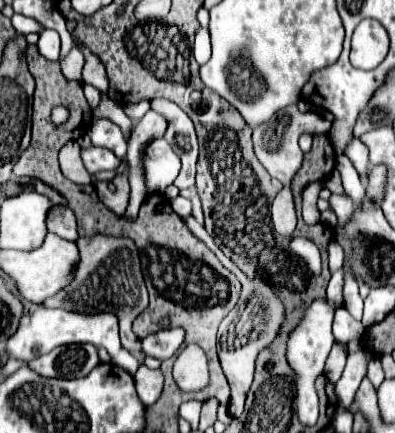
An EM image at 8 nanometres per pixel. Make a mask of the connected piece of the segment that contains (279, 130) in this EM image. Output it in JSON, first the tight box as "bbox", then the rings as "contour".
{"bbox":[253,104,305,192],"contour":[[[297,104],[285,106],[277,116],[269,122],[263,122],[253,130],[253,144],[259,162],[267,168],[267,172],[283,182],[283,188],[291,192],[291,180],[301,170],[303,164],[303,150],[299,148],[299,136],[305,132],[305,114],[297,110]]]}

